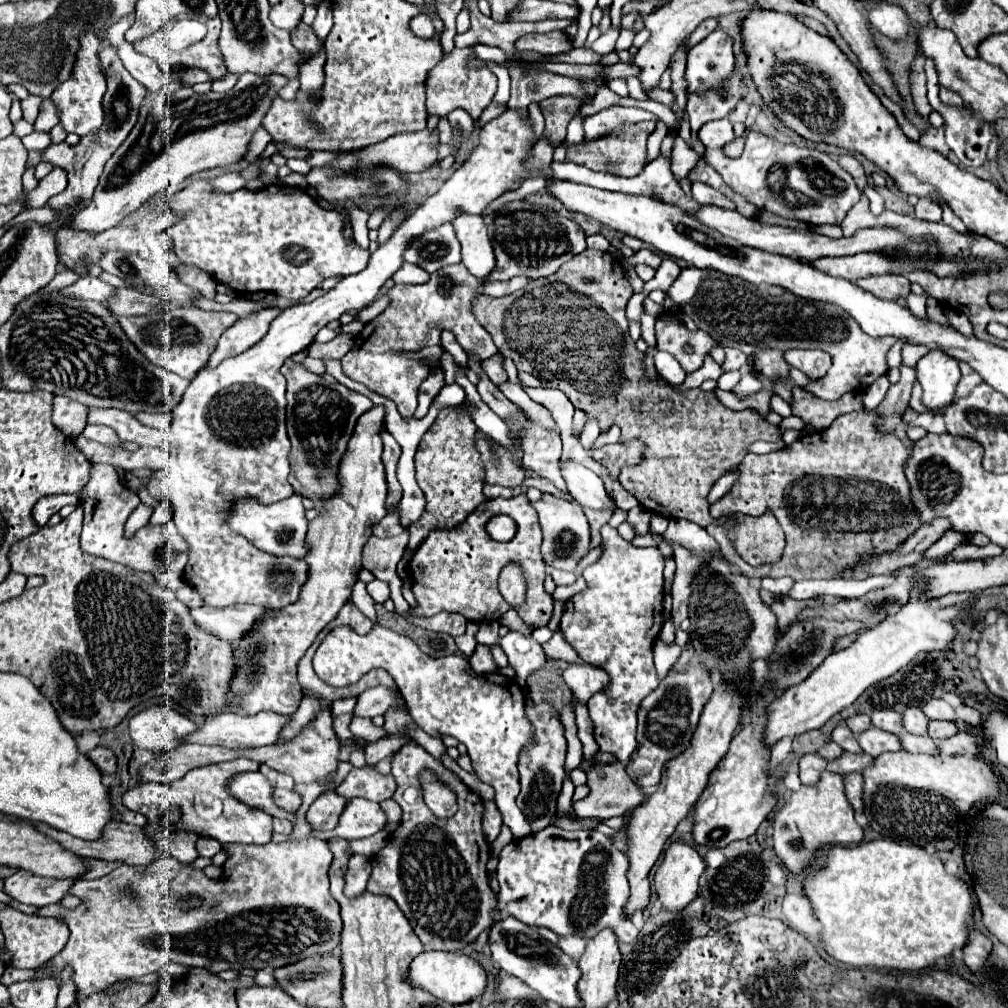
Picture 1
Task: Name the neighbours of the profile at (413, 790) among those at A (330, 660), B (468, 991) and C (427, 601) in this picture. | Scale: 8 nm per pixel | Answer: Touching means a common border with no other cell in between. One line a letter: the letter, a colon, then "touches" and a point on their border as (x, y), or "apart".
A: touches (410, 715)
B: touches (444, 950)
C: apart

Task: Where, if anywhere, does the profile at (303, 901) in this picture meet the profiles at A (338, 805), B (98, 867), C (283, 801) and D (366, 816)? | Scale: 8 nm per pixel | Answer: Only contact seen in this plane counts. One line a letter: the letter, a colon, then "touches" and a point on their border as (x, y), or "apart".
A: touches (309, 807)
B: touches (103, 875)
C: touches (301, 798)
D: touches (321, 837)

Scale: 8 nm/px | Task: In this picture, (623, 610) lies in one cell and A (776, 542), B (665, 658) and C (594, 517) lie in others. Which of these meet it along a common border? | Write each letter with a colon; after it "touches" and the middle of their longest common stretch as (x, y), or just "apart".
A: apart
B: touches (653, 660)
C: touches (600, 533)

